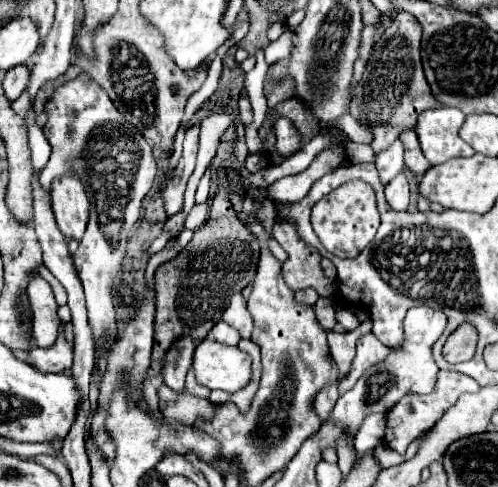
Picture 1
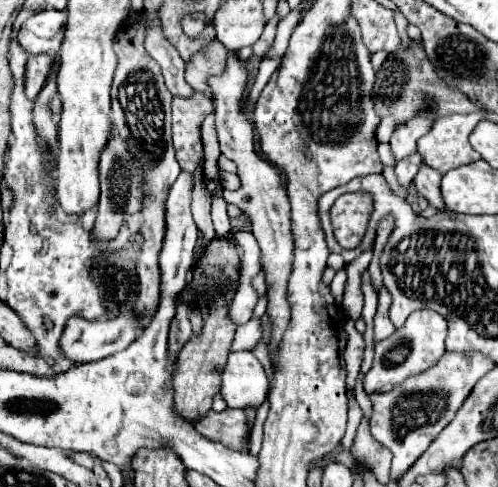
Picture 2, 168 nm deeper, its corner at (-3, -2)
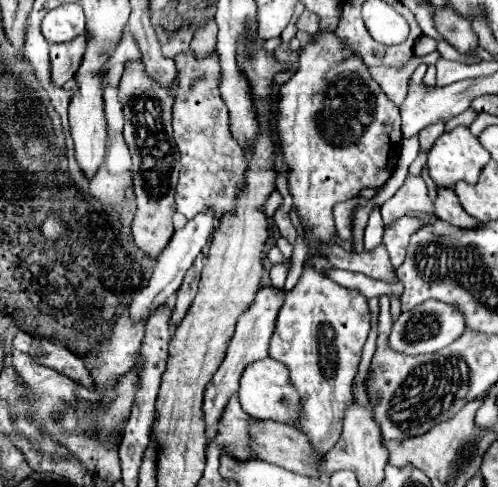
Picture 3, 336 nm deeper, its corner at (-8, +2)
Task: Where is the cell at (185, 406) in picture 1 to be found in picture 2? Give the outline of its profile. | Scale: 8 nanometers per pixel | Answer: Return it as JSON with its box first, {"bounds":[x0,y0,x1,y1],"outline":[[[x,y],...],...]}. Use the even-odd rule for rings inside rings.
{"bounds":[195,407,249,451],"outline":[[[227,407],[223,413],[215,413],[213,409],[195,421],[195,429],[213,441],[221,441],[223,445],[243,451],[243,439],[249,433],[247,419],[243,409]]]}

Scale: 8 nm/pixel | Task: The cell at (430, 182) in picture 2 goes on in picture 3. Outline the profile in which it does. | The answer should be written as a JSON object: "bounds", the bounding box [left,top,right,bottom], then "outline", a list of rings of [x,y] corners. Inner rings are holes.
{"bounds":[434,189,480,229],"outline":[[[440,189],[434,203],[436,203],[436,211],[434,211],[436,217],[442,221],[448,221],[450,225],[456,225],[462,229],[474,229],[476,225],[480,225],[480,221],[470,217],[460,207],[460,201],[458,201],[454,189]]]}

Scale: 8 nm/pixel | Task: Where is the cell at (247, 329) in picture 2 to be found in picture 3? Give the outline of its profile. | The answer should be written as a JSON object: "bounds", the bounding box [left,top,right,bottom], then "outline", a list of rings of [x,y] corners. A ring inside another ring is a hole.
{"bounds":[202,285,284,427],"outline":[[[266,285],[266,287],[258,289],[252,305],[246,309],[246,313],[240,315],[238,325],[236,325],[236,333],[234,333],[230,347],[228,347],[228,353],[226,353],[226,359],[222,361],[220,369],[212,377],[210,385],[204,389],[202,413],[204,413],[206,427],[212,427],[212,425],[216,425],[216,421],[220,421],[220,413],[224,411],[230,395],[234,391],[238,391],[240,377],[242,377],[244,369],[248,367],[248,363],[268,357],[268,345],[270,345],[270,337],[274,333],[274,325],[276,325],[276,317],[278,317],[278,309],[282,307],[282,301],[284,301],[284,289],[276,289],[272,285]]]}

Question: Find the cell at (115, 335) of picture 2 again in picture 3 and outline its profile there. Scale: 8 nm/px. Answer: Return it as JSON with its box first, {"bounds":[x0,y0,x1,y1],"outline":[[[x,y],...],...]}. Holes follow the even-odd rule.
{"bounds":[128,209,216,321],"outline":[[[206,209],[204,213],[198,213],[194,219],[190,219],[182,229],[176,229],[176,233],[172,235],[170,243],[164,247],[164,251],[156,259],[156,267],[154,267],[154,273],[152,273],[150,283],[146,285],[144,291],[140,291],[134,297],[132,305],[128,307],[132,319],[138,321],[138,319],[144,319],[144,317],[150,317],[156,311],[158,305],[166,303],[166,299],[178,291],[178,287],[180,287],[180,283],[184,279],[184,273],[192,267],[192,263],[198,257],[198,253],[206,247],[210,235],[214,231],[214,221],[216,221],[216,217],[214,217],[212,209]]]}

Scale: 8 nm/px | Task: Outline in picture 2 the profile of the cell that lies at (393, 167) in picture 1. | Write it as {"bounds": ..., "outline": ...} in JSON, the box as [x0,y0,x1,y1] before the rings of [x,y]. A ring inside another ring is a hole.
{"bounds":[389,113,435,161],"outline":[[[421,113],[393,131],[389,145],[391,145],[391,155],[395,161],[401,161],[403,157],[409,157],[411,153],[417,151],[417,139],[431,129],[433,119],[435,115]]]}

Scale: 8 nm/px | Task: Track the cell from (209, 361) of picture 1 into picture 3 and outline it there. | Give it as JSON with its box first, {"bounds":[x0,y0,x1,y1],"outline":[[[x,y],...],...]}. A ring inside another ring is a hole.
{"bounds":[240,357,300,427],"outline":[[[266,357],[246,367],[240,379],[240,403],[248,415],[262,421],[280,421],[284,425],[296,427],[296,417],[300,417],[300,395],[296,393],[296,389],[292,389],[288,367],[272,357]]]}

